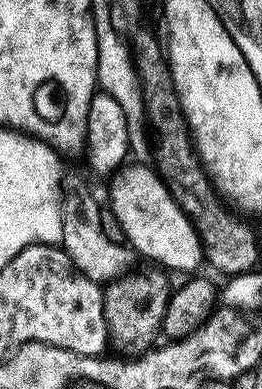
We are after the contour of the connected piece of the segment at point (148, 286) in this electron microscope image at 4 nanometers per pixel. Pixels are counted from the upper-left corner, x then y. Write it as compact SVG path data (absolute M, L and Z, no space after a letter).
M127 273L113 283L105 284L102 293L102 312L106 322L106 334L111 348L115 347L122 357L137 357L146 354L155 346L154 338L163 330L168 291L152 275Z

